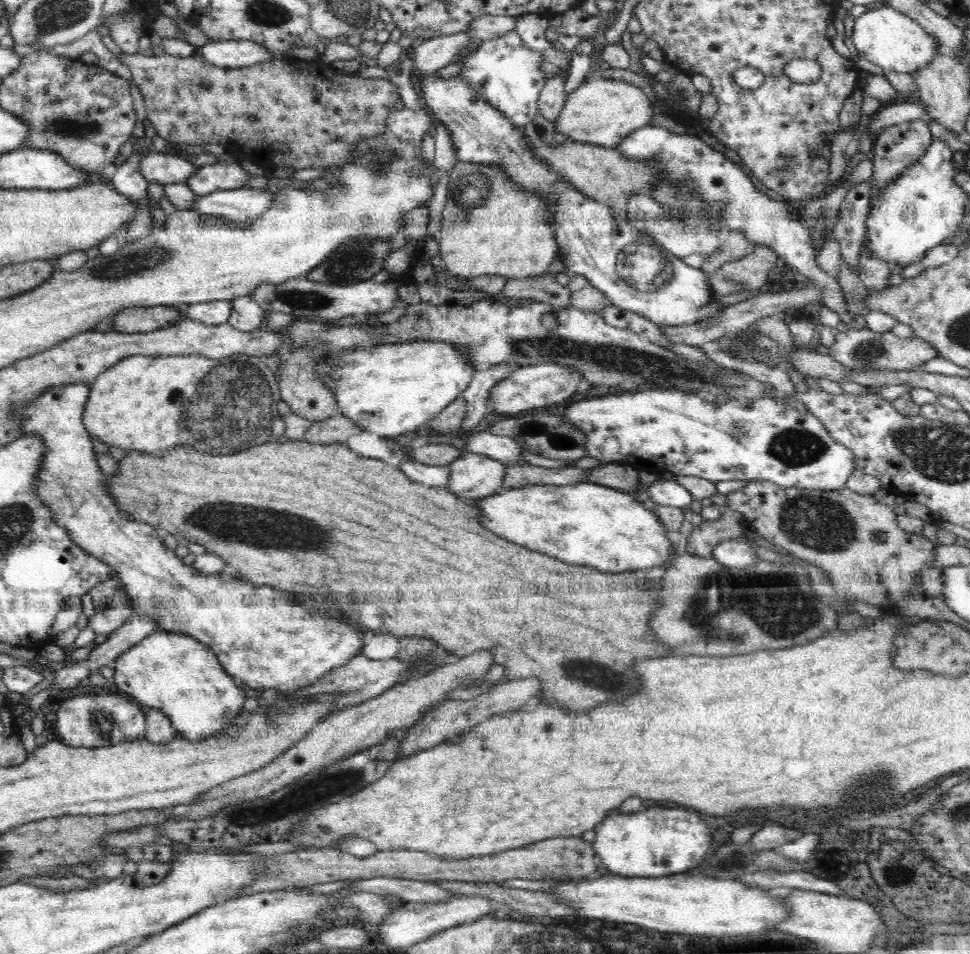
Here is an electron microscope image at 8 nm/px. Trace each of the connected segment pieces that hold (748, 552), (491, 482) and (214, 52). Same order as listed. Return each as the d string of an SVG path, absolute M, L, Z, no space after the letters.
M744 536L736 540L722 540L714 547L712 557L725 567L750 569L759 560L751 543Z
M462 452L460 457L449 463L449 468L451 476L446 489L463 500L490 495L493 490L500 489L500 484L502 484L504 476L507 474L507 466L504 466L503 462L476 453Z
M210 41L195 54L220 68L251 67L272 60L272 52L253 41Z

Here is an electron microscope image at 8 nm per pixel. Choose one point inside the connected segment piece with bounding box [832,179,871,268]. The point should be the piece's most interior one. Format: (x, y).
(848, 228)

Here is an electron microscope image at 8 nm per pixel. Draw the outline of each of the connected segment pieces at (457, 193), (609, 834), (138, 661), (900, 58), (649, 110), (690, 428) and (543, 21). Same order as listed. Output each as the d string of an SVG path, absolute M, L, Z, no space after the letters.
M458 160L449 176L447 200L441 229L437 233L439 252L449 276L478 278L495 274L508 278L532 278L549 270L554 262L557 244L553 236L551 209L543 198L514 185L497 166L473 164Z
M648 808L648 812L636 812L636 814L620 814L612 810L594 830L595 856L608 868L610 874L620 877L658 878L686 873L700 866L714 849L712 830L706 826L706 822L696 812L688 812L682 808Z
M154 631L128 652L122 652L112 666L120 696L130 696L142 706L156 708L169 718L175 732L189 742L206 741L228 728L246 702L240 682L226 676L214 654L187 634Z
M890 5L869 7L864 14L854 19L851 38L856 50L866 60L877 64L884 71L894 70L908 75L926 69L937 57L938 48L941 48L934 34L926 32L920 23Z
M597 75L584 81L566 98L560 116L554 120L557 132L576 143L615 148L638 128L650 125L654 108L644 89L623 80L608 80Z
M658 388L658 390L640 390L640 393L626 393L616 397L586 398L580 402L572 403L568 406L560 417L574 425L576 430L586 433L586 454L596 460L608 463L617 463L627 465L639 471L660 474L662 472L672 473L673 476L693 476L698 477L704 482L720 483L725 481L769 481L778 486L794 489L820 489L820 490L838 490L846 487L848 478L857 470L854 453L845 446L838 444L827 432L826 427L821 420L810 413L801 412L791 408L786 404L776 402L775 399L759 399L758 401L729 401L716 400L713 403L705 402L701 396L688 394L684 390L674 390L670 388Z
M528 13L516 16L515 21L514 30L524 41L526 48L540 53L546 48L550 48L550 41L546 39L544 32L553 25L551 19L547 16Z

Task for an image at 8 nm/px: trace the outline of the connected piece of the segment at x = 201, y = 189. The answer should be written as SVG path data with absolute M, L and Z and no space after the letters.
M217 162L199 167L185 183L194 194L205 195L217 190L242 188L249 178L239 163Z

